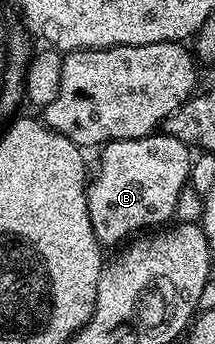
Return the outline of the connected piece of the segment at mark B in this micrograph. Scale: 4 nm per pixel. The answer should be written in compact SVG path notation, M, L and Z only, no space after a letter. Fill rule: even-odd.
M154 132L145 138L106 142L100 147L99 154L101 163L97 166L97 175L94 178L92 175L87 189L91 228L102 247L109 248L121 241L124 243L130 236L150 228L164 227L170 221L168 218L176 212L181 193L191 182L190 147L175 136Z

